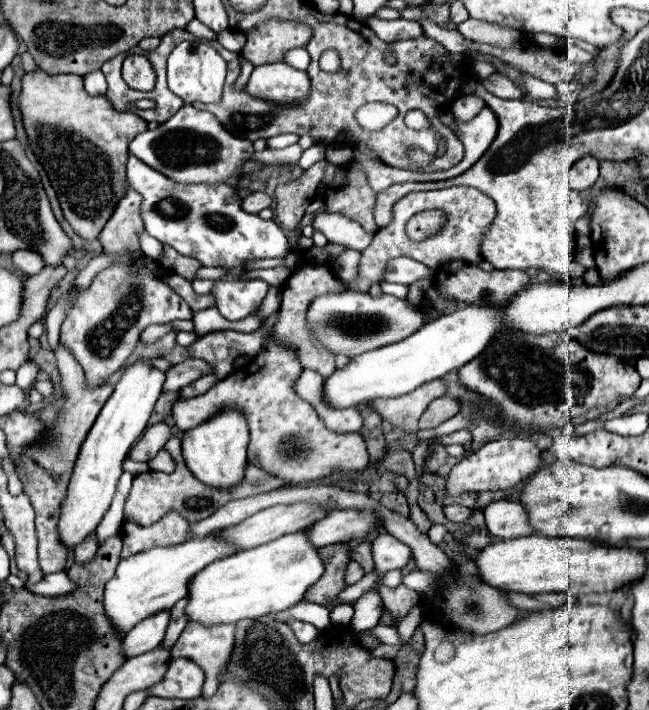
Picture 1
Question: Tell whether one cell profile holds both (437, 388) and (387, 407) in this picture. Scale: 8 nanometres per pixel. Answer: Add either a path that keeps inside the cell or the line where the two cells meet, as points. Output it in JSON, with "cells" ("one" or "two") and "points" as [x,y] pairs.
{"cells":"one","points":[[412,406]]}

